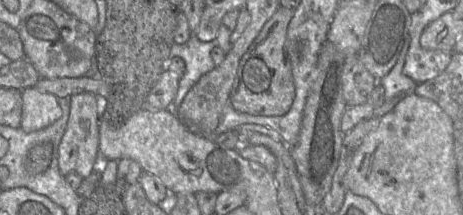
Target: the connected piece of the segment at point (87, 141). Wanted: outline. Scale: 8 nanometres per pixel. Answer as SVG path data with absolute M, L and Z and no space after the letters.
M90 93L69 97L70 113L64 135L58 147L58 167L63 176L75 172L83 179L101 163L99 151L99 123L102 102Z

